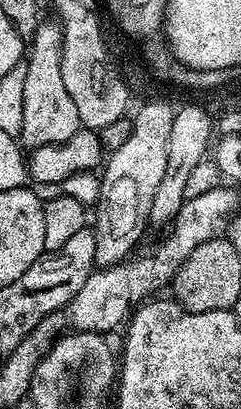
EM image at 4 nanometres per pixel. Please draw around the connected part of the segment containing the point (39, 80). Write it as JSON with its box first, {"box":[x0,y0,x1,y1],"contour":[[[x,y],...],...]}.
{"box":[18,19,81,150],"contour":[[[40,19],[37,30],[29,37],[29,51],[25,56],[25,106],[21,113],[18,139],[27,150],[65,142],[73,138],[73,134],[77,134],[81,127],[77,106],[73,106],[73,98],[69,98],[69,90],[65,90],[65,81],[61,79],[63,25],[51,20]]]}

